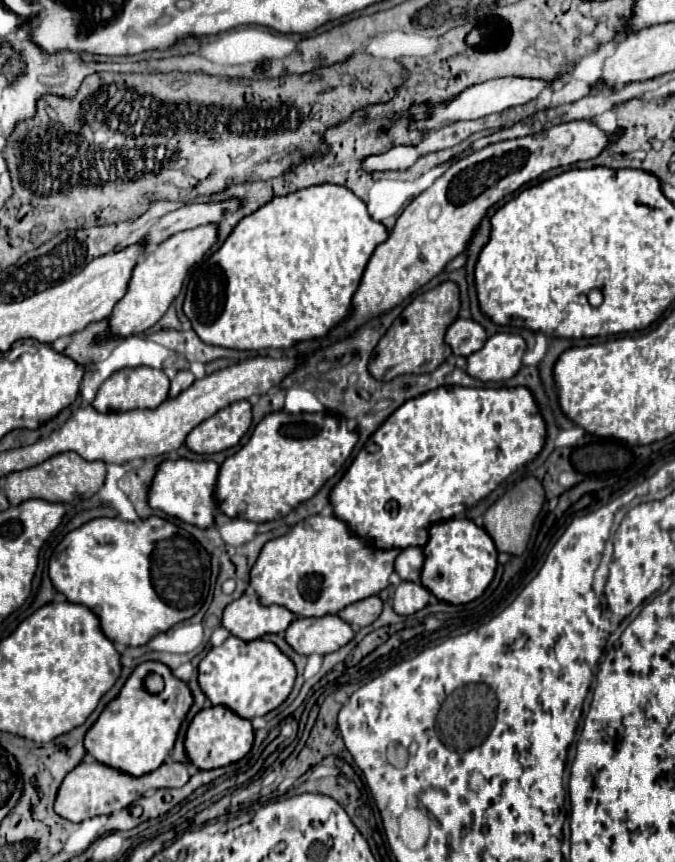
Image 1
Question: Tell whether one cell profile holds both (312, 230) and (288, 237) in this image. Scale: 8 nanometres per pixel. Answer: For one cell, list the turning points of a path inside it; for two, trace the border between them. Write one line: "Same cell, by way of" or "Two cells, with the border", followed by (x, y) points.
Same cell, by way of (300, 231)

